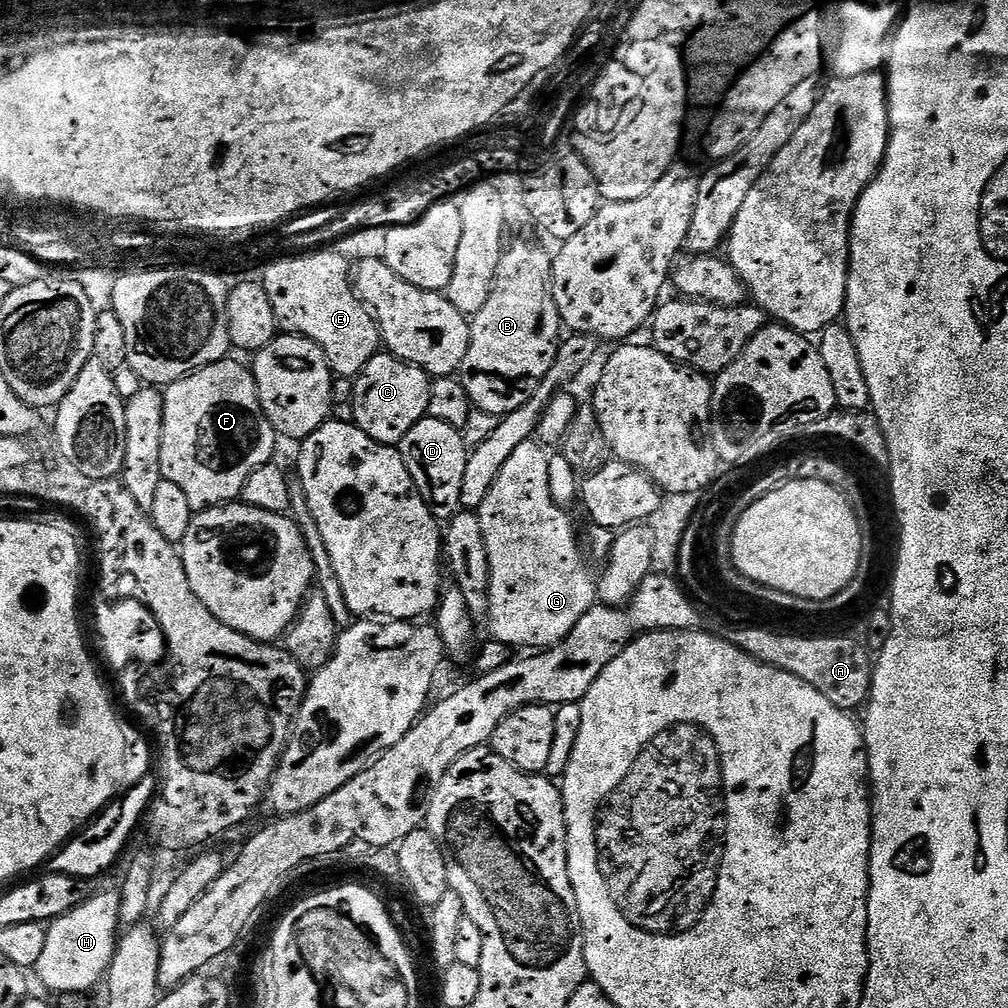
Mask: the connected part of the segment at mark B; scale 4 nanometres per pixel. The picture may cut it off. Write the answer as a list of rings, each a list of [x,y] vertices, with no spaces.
[[[528,240],[509,243],[498,262],[496,281],[486,306],[482,306],[478,315],[471,317],[472,341],[458,376],[463,380],[466,394],[473,405],[483,414],[503,418],[522,406],[532,404],[532,395],[539,390],[540,383],[552,375],[552,367],[556,365],[556,355],[560,353],[562,343],[562,325],[552,289],[553,259],[551,251],[548,253]]]

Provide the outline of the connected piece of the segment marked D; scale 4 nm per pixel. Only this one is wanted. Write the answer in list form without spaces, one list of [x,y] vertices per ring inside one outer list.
[[[427,415],[405,434],[398,445],[416,489],[420,491],[422,499],[431,505],[433,516],[440,522],[451,522],[462,511],[462,482],[466,479],[470,448],[464,445],[460,436],[463,436],[461,429]]]

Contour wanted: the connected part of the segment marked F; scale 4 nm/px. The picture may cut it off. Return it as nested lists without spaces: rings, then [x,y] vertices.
[[[225,358],[167,385],[164,393],[164,421],[162,422],[162,474],[186,494],[194,510],[220,508],[243,493],[252,474],[273,459],[278,433],[260,405],[256,379],[251,371],[233,358]]]

